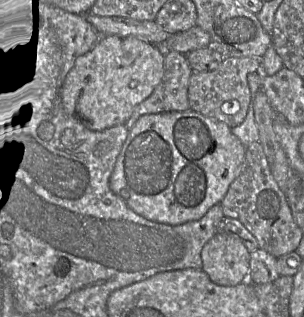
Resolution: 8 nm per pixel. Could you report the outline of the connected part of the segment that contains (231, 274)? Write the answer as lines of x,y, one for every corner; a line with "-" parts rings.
219,231
202,248
202,270
216,284
234,286
248,280
250,252
238,237

